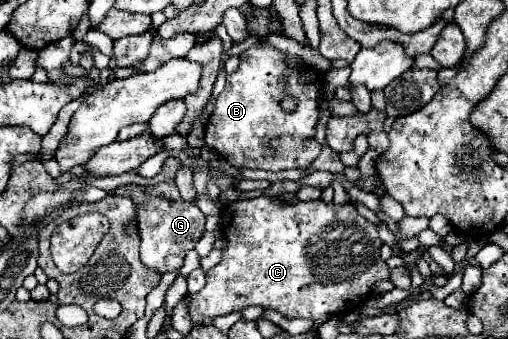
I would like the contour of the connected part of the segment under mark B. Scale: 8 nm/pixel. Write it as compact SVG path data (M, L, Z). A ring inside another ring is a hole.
M256 43L254 47L246 49L240 55L240 67L226 77L226 87L216 99L214 113L206 125L206 143L216 149L232 167L248 167L248 169L270 169L270 171L282 171L282 169L306 169L314 163L314 159L320 155L322 145L314 141L316 125L320 121L320 75L316 69L292 69L286 65L286 55L278 49L274 49L270 43ZM288 77L288 85L282 87L280 79ZM284 93L290 93L298 99L298 107L294 113L284 113L280 107L280 99Z

